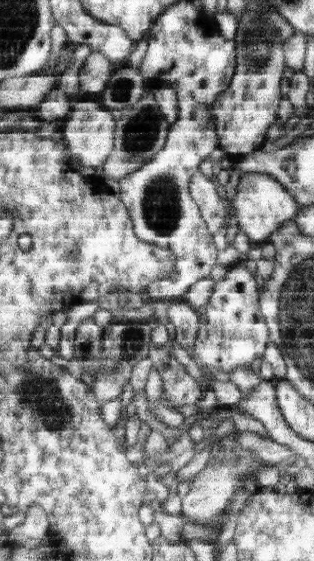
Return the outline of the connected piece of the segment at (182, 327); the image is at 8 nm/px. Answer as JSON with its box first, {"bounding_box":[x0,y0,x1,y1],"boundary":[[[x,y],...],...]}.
{"bounding_box":[169,299,201,355],"boundary":[[[184,299],[171,307],[169,311],[170,321],[176,326],[176,340],[180,343],[190,355],[195,354],[195,342],[199,342],[201,336],[201,314],[198,308]]]}

